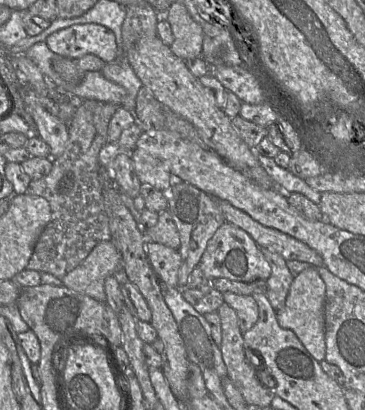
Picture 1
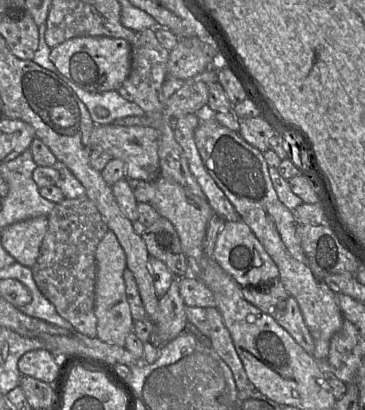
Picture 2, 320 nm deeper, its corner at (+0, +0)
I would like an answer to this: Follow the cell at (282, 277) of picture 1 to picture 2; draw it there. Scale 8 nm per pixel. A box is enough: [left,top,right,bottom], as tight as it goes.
[276,296,315,354]

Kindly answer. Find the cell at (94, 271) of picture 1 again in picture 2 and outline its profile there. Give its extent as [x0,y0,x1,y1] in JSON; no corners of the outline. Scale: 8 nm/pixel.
[94,230,134,346]

